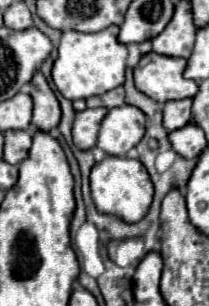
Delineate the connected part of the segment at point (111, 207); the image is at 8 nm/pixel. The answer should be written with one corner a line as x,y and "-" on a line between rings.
107,156
93,166
89,178
91,178
93,202
99,212
115,214
123,218
125,222
137,222
147,214
151,198
153,198
153,184
149,182
149,174
139,160

